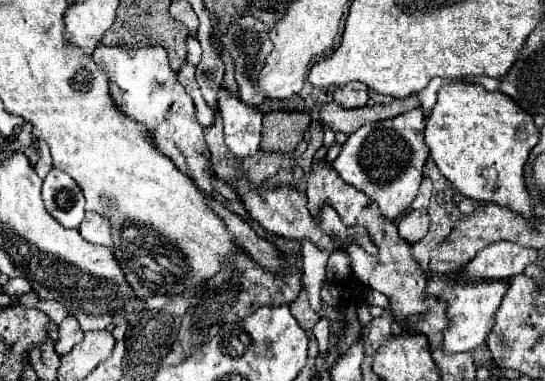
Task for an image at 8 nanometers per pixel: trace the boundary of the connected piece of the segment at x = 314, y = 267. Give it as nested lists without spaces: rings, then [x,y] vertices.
[[[303,242],[303,268],[305,268],[303,286],[305,286],[307,294],[309,294],[311,308],[317,314],[321,312],[321,296],[319,296],[319,292],[321,292],[321,286],[325,284],[325,280],[327,280],[327,276],[325,276],[327,258],[329,258],[329,252],[319,250],[311,242]]]

